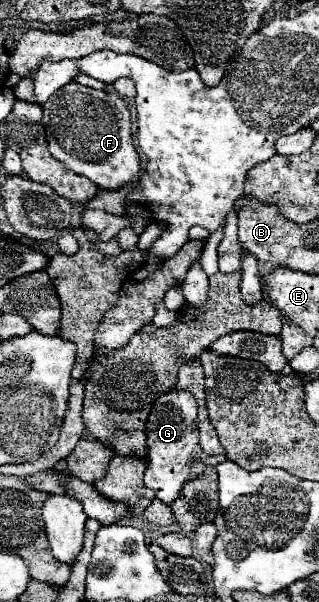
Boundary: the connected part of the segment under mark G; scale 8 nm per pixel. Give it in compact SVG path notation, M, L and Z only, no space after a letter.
M173 389L163 393L153 411L147 417L147 471L145 471L145 487L155 491L157 499L165 505L171 505L181 493L183 485L191 479L197 479L209 465L217 467L227 457L225 455L207 455L199 447L199 427L197 427L197 401L193 393L185 389Z

